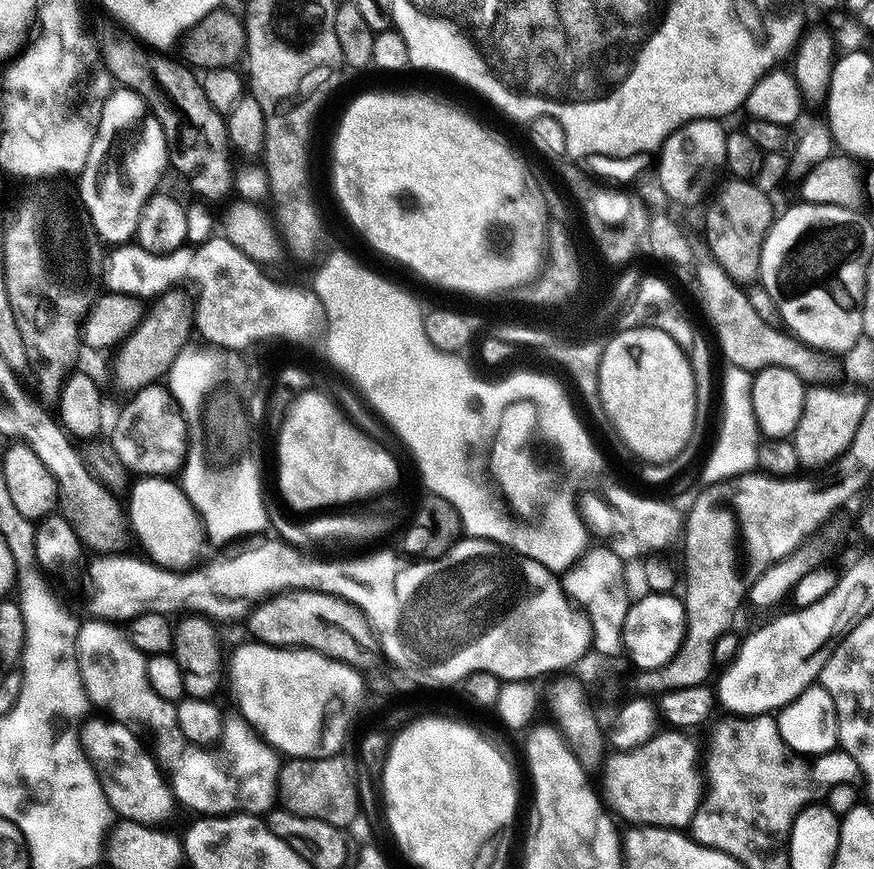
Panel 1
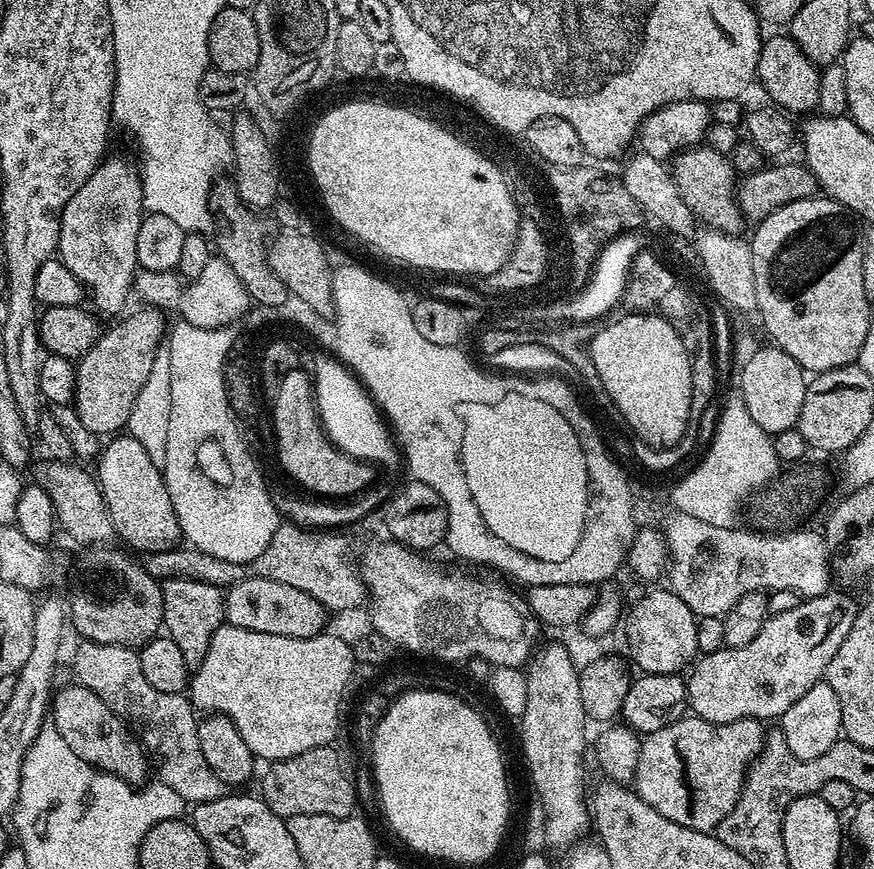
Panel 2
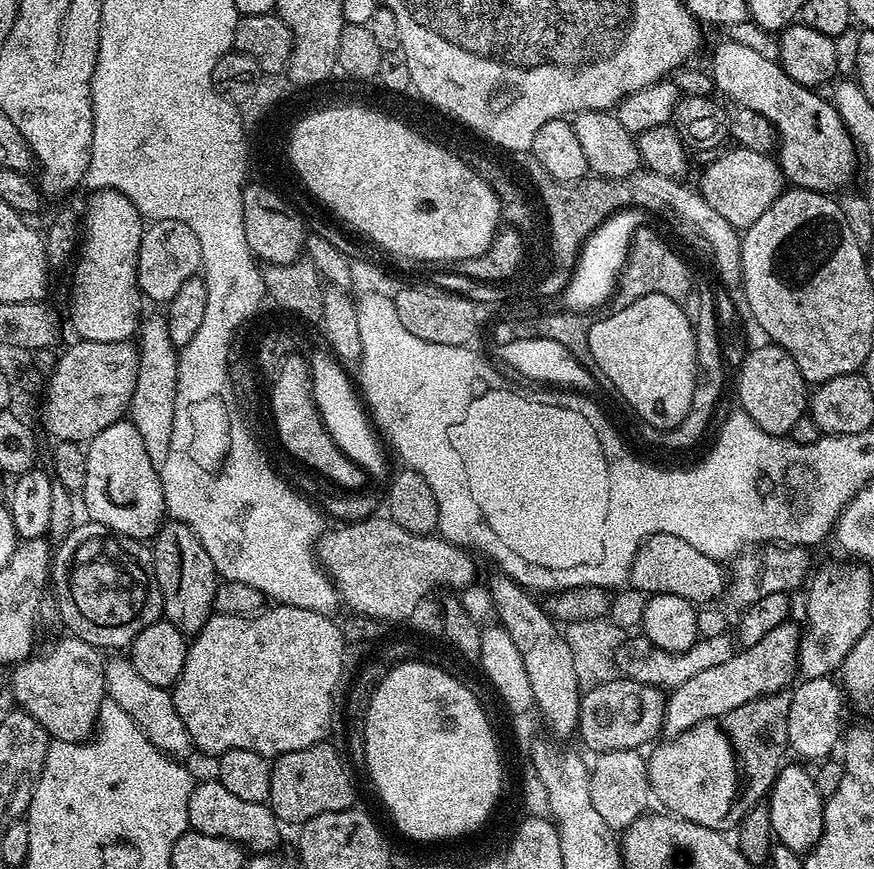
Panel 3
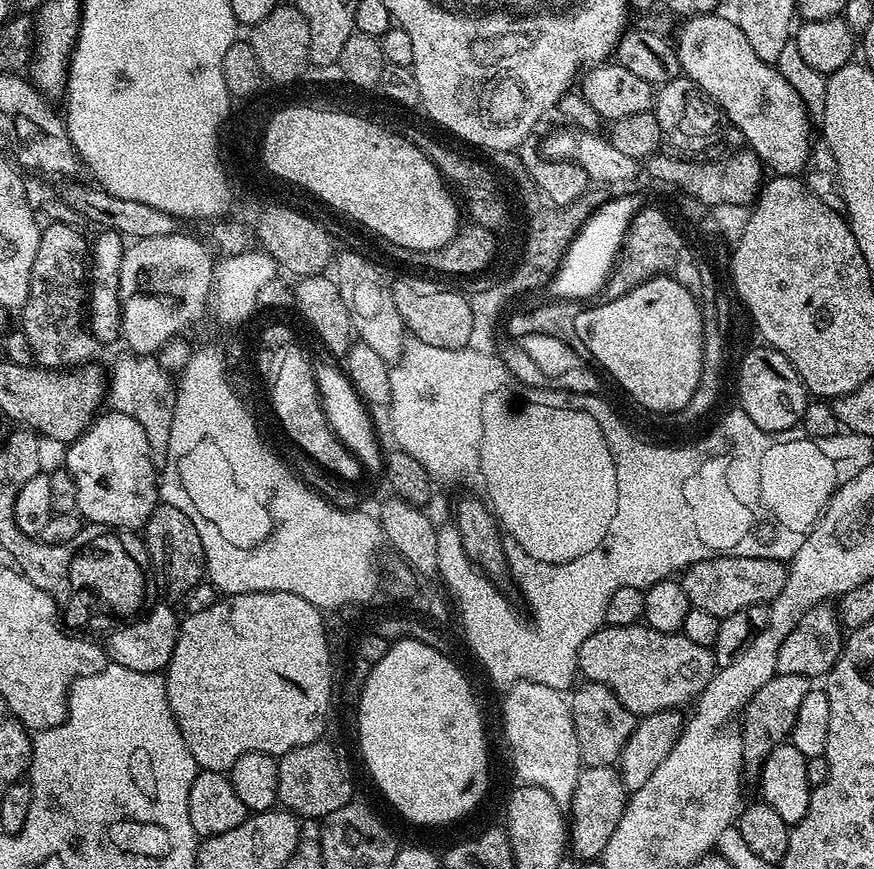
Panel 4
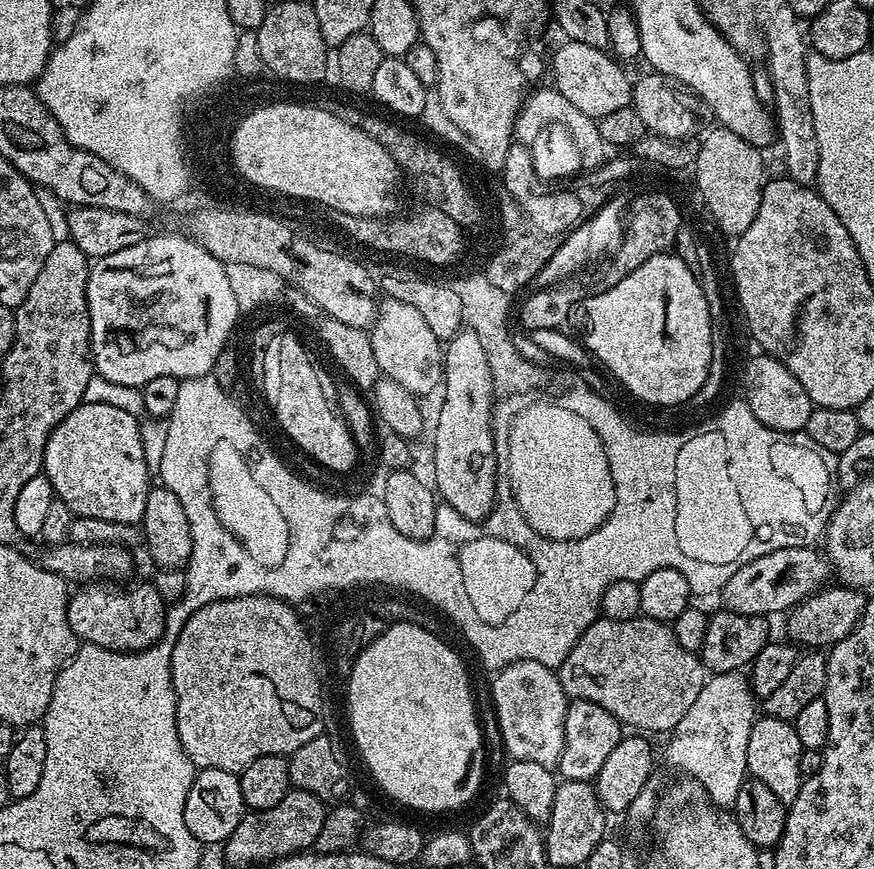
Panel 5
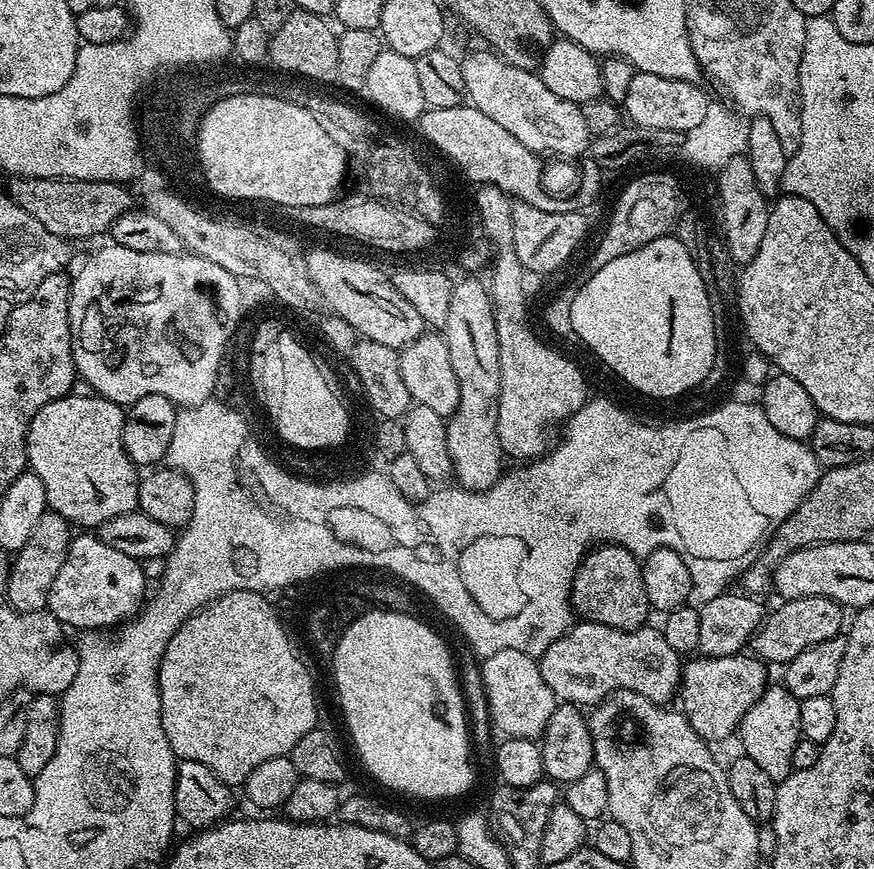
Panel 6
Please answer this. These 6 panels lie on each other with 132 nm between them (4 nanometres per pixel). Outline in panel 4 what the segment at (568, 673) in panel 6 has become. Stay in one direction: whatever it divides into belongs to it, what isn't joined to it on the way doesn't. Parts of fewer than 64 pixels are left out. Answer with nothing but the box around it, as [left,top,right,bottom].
[577,622,717,718]

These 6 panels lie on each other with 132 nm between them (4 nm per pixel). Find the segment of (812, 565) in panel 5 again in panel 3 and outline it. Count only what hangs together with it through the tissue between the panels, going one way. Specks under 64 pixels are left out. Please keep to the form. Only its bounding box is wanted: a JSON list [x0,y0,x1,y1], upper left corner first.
[627,534,726,606]

